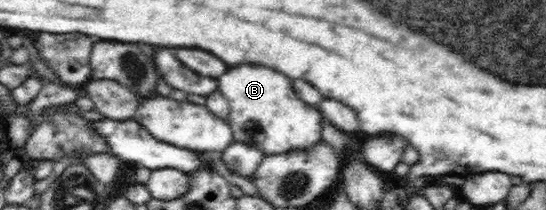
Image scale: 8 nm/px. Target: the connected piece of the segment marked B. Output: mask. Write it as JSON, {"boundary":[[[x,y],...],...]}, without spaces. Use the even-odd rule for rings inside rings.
{"boundary":[[[239,65],[223,73],[218,85],[231,107],[227,122],[233,125],[235,142],[255,147],[265,156],[277,156],[289,151],[315,148],[322,141],[322,113],[295,95],[291,79],[285,75],[261,65]]]}

